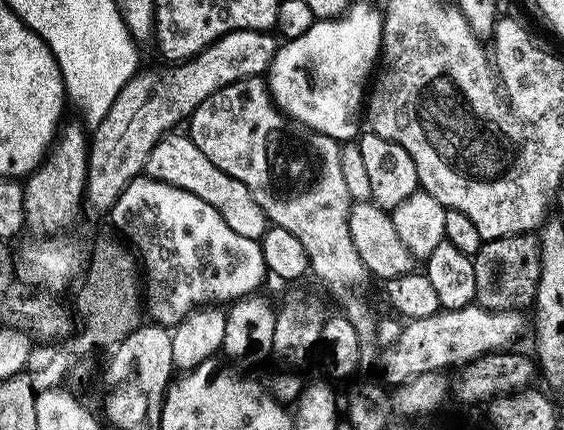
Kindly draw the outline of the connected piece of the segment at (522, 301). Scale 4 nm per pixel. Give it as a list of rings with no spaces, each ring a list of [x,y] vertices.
[[[534,232],[518,233],[512,237],[502,237],[492,241],[484,241],[474,258],[473,275],[477,275],[477,291],[474,304],[481,309],[494,313],[514,314],[514,309],[523,309],[532,304],[537,295],[537,283],[541,279],[541,247],[538,236]]]

